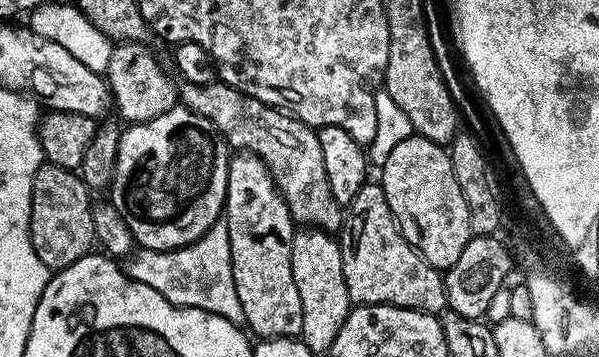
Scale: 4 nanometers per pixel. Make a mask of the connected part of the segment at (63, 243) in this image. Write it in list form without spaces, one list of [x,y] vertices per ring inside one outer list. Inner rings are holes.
[[[44,162],[33,177],[31,190],[31,244],[42,263],[57,272],[73,265],[96,246],[92,192],[75,171]]]

